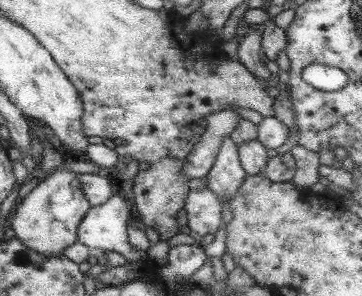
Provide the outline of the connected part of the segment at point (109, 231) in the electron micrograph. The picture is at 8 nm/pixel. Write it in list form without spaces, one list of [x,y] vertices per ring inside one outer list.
[[[121,194],[112,195],[104,204],[90,207],[78,227],[77,240],[96,253],[104,251],[119,252],[127,258],[128,263],[145,261],[147,260],[147,251],[134,249],[128,241],[126,226],[130,218],[130,204]]]

